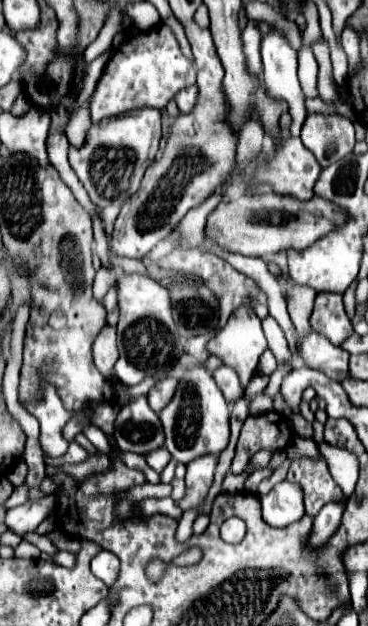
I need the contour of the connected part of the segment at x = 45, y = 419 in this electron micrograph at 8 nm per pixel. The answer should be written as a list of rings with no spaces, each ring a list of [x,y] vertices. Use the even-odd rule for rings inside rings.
[[[45,385],[43,393],[45,393],[43,401],[39,401],[35,405],[27,405],[27,411],[41,425],[39,443],[41,443],[41,449],[43,449],[43,457],[57,459],[57,457],[63,457],[65,451],[67,451],[69,443],[63,439],[61,429],[73,417],[73,413],[65,411],[59,395],[55,393],[55,389],[51,385]]]

